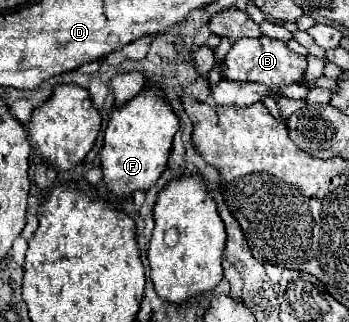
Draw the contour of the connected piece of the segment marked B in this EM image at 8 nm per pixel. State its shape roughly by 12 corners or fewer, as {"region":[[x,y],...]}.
{"region":[[268,36],[236,40],[224,76],[284,88],[306,60]]}

